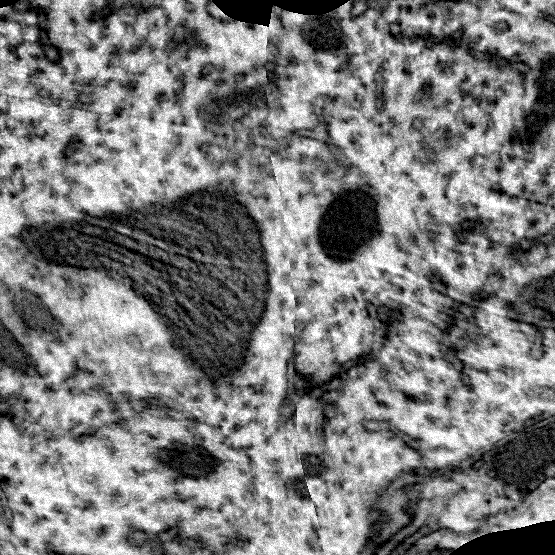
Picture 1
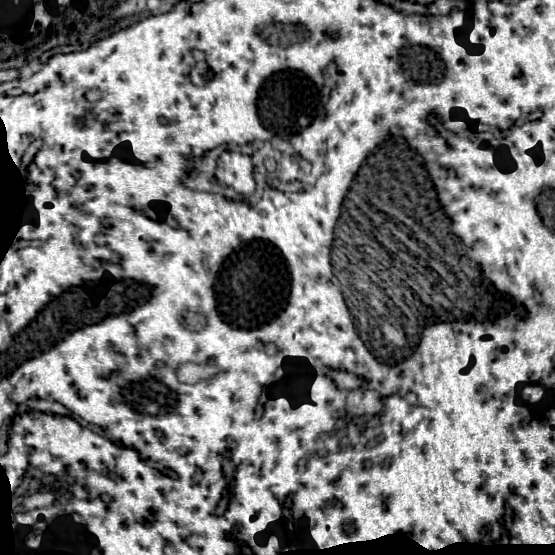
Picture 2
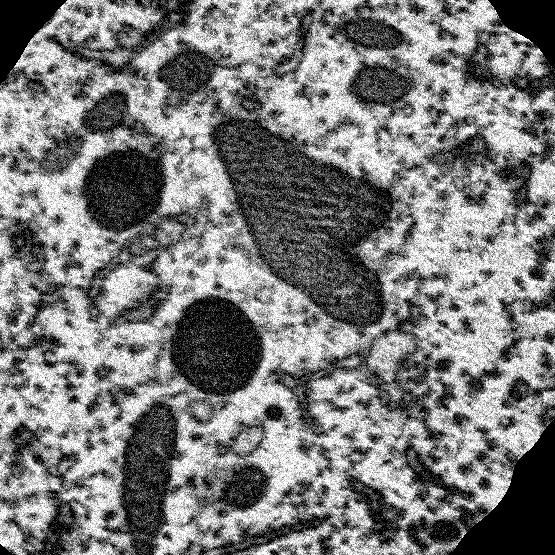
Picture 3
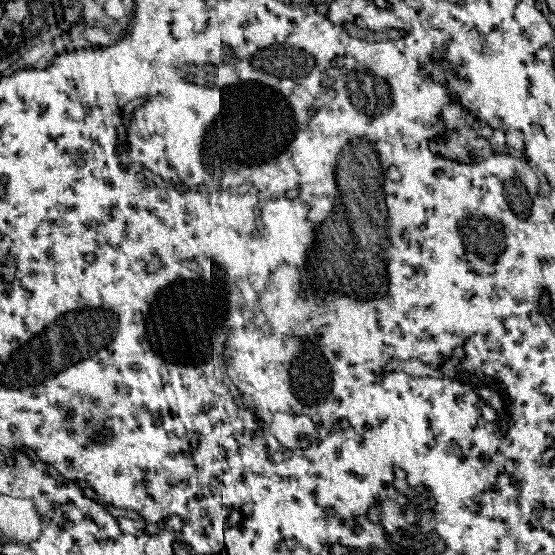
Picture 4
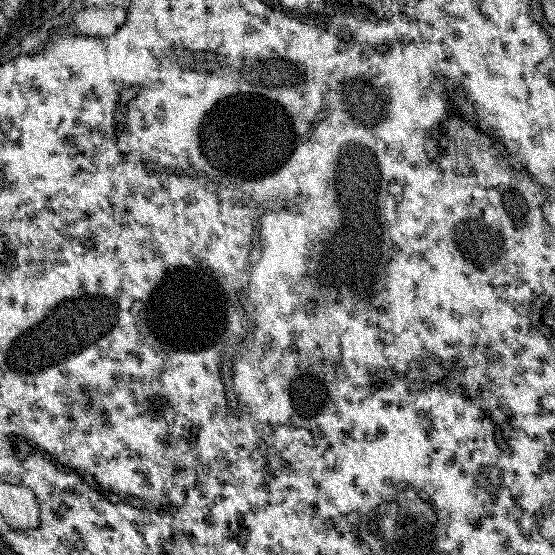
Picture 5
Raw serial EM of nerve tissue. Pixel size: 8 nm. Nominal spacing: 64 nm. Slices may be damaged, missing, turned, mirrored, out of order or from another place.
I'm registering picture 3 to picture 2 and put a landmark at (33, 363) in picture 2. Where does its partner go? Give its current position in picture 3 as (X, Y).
(160, 545)

